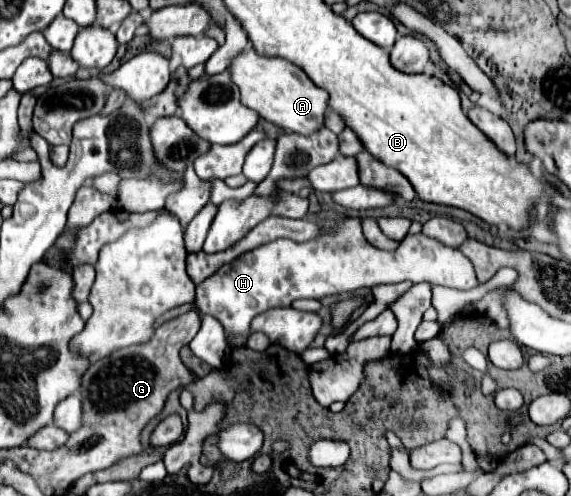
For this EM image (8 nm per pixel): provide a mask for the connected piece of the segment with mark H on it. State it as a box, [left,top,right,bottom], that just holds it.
[196,219,480,337]

